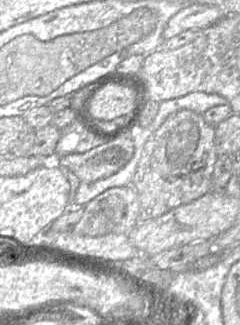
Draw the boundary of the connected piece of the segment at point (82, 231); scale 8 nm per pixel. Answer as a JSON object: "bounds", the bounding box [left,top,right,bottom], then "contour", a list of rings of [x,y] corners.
{"bounds":[72,186,140,236],"contour":[[[130,186],[110,188],[96,196],[83,207],[80,221],[72,232],[79,236],[103,236],[106,234],[128,233],[138,222],[140,212],[139,196]]]}

